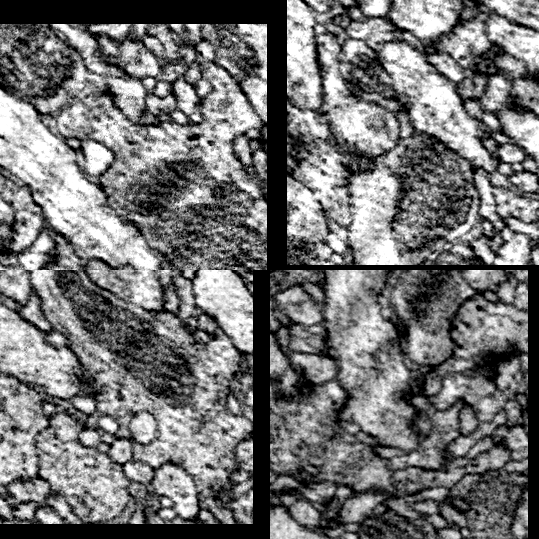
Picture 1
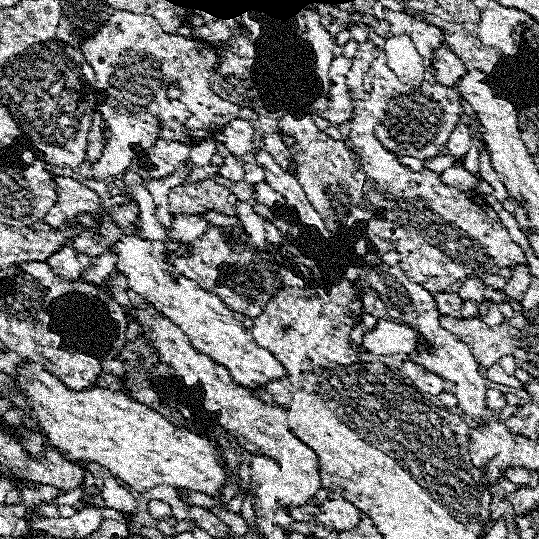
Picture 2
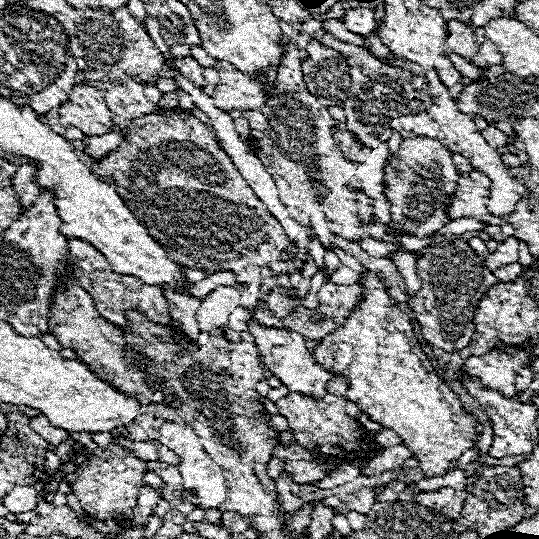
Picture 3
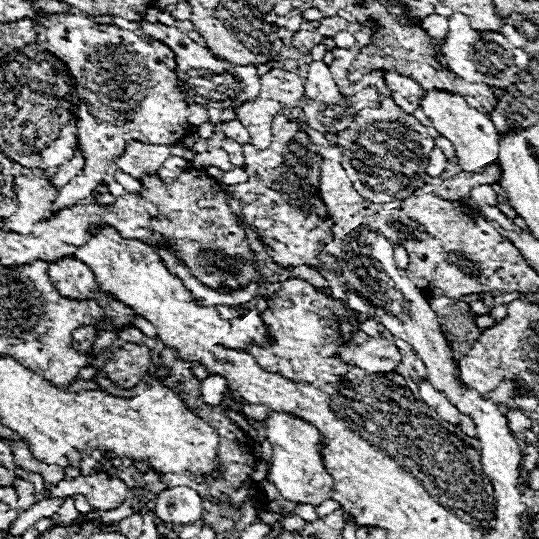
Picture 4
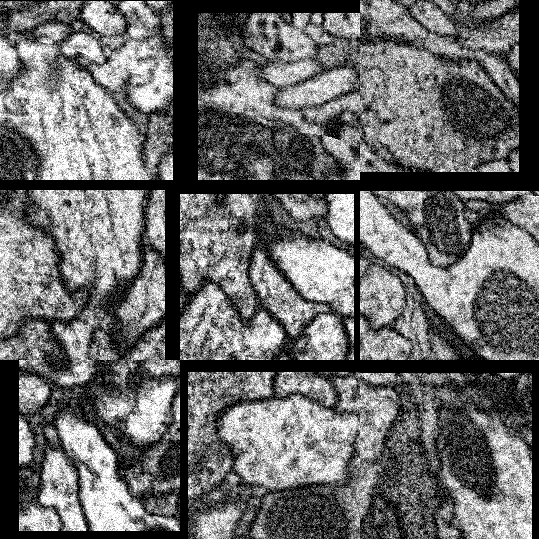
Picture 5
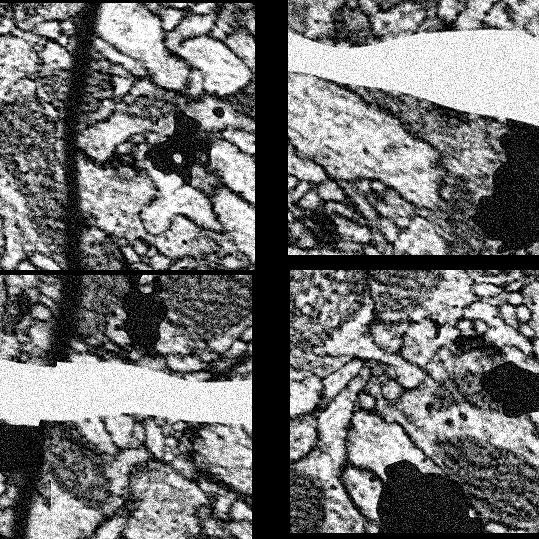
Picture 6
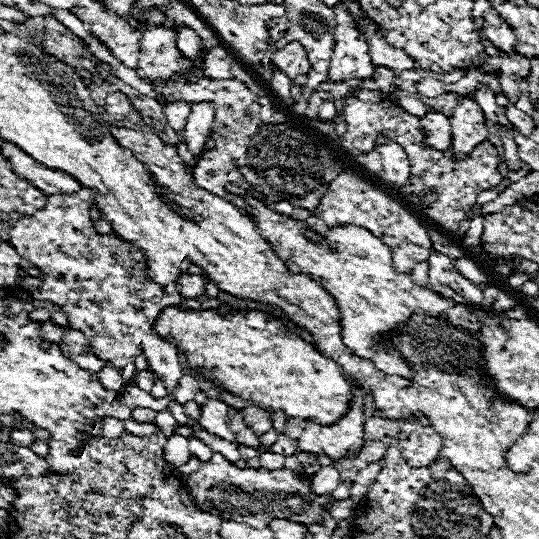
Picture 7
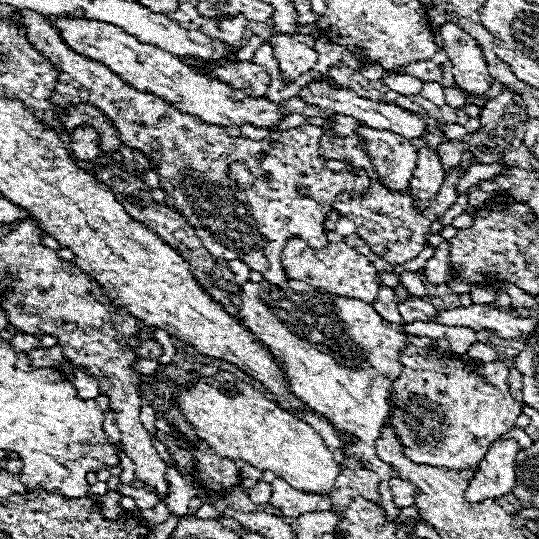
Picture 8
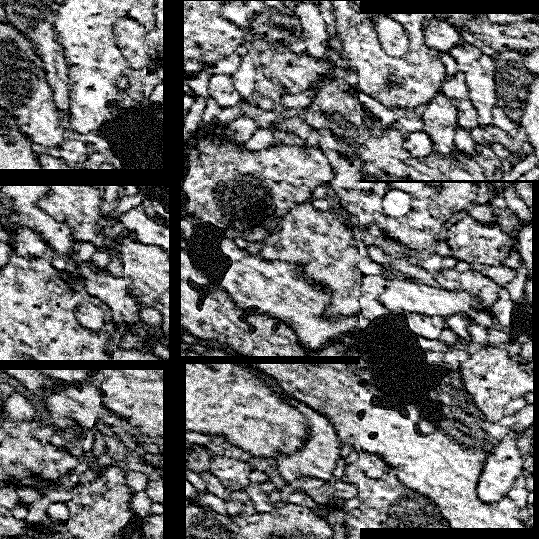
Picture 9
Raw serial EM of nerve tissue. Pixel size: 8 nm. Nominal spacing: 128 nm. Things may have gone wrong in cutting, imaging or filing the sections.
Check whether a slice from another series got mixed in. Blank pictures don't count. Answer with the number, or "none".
5

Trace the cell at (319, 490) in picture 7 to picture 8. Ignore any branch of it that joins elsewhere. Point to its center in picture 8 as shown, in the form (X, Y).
(279, 533)

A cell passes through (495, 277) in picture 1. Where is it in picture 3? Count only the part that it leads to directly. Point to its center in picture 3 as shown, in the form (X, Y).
(508, 253)

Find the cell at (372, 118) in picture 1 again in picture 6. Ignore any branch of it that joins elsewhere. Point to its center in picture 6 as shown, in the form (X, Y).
(45, 213)

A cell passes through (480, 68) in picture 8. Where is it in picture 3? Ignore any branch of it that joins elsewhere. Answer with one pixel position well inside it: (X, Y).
(361, 21)

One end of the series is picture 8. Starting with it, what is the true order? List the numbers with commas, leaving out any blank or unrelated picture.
8, 7, 9, 2, 4, 6, 3, 1

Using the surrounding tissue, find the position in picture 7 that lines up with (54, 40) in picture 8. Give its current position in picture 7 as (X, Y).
(98, 10)

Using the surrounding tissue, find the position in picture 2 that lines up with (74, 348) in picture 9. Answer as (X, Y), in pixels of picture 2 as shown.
(83, 361)

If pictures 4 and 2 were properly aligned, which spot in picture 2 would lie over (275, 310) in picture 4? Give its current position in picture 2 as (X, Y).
(261, 327)

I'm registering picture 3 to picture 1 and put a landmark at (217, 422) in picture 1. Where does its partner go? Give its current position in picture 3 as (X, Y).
(244, 426)

